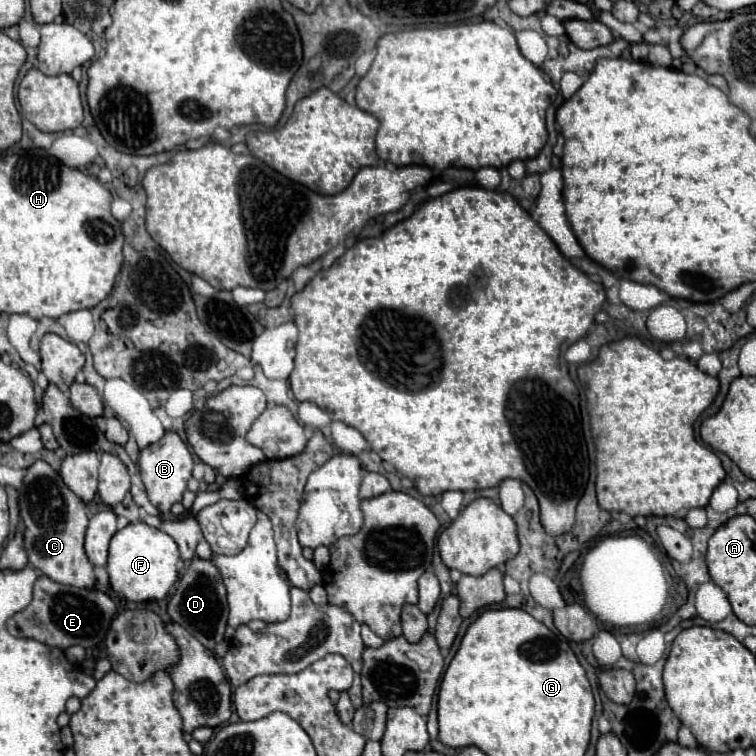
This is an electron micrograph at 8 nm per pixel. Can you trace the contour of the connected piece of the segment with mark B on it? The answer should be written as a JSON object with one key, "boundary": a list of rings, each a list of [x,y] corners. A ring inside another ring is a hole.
{"boundary":[[[166,433],[158,443],[152,443],[140,451],[138,469],[140,469],[142,481],[144,481],[148,499],[152,501],[152,505],[156,505],[162,511],[162,515],[170,513],[170,507],[176,501],[182,501],[182,495],[186,491],[186,483],[192,475],[192,467],[194,467],[192,453],[188,451],[186,443],[176,433]]]}

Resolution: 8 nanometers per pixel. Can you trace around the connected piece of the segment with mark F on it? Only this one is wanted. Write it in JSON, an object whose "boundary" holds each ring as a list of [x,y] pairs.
{"boundary":[[[142,521],[120,529],[110,541],[108,575],[112,589],[128,601],[152,601],[164,599],[178,579],[178,545],[160,529],[154,529]]]}

